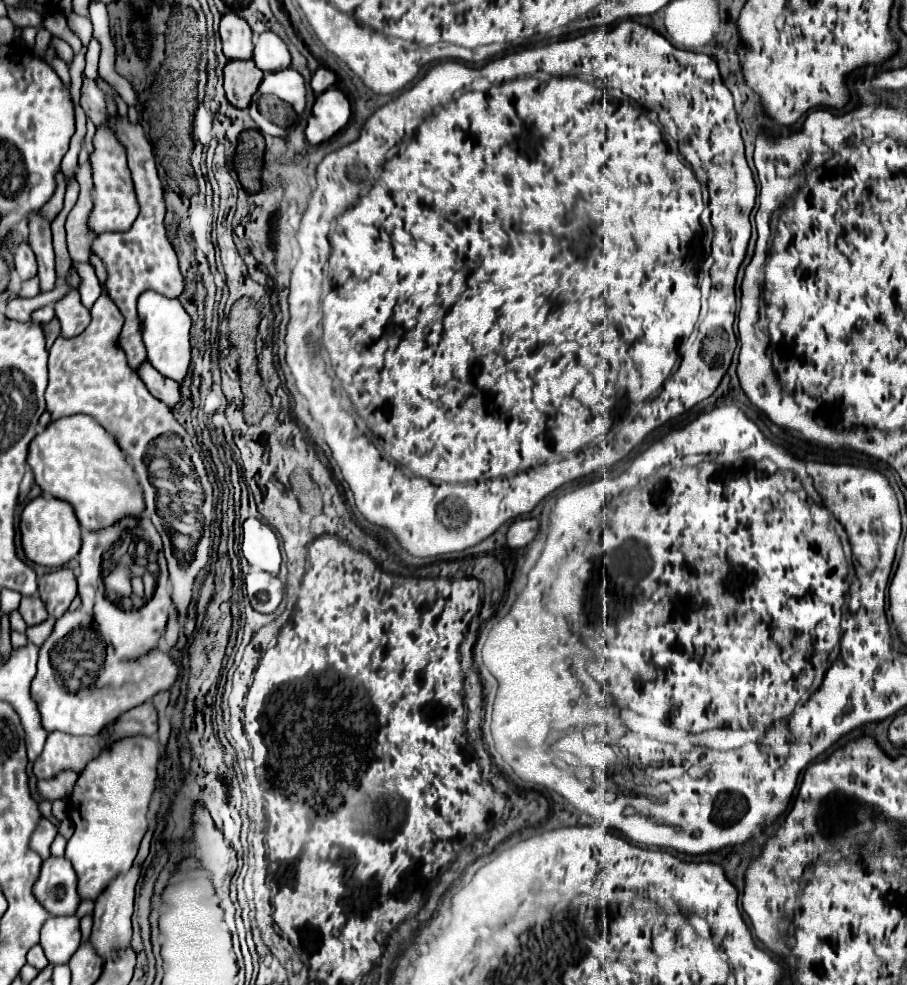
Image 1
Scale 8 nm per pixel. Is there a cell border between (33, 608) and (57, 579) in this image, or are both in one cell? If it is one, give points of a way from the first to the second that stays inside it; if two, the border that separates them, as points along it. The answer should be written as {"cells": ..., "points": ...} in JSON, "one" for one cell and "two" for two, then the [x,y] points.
{"cells":"two","points":[[37,595],[39,596],[39,599],[44,603],[44,606],[46,607],[46,610],[49,614],[49,618]]}

